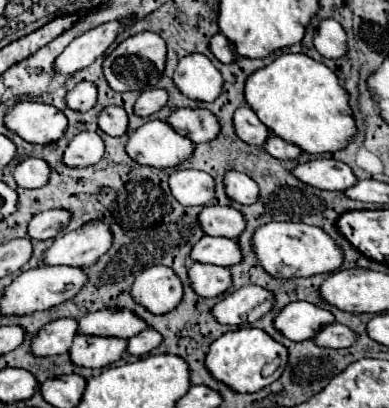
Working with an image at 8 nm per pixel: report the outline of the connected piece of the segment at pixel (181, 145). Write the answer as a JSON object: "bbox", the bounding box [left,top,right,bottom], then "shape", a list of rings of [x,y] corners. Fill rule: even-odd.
{"bbox":[126,121,194,167],"shape":[[[148,121],[128,135],[126,153],[140,165],[150,167],[174,167],[188,159],[194,151],[194,143],[178,135],[164,121]]]}

